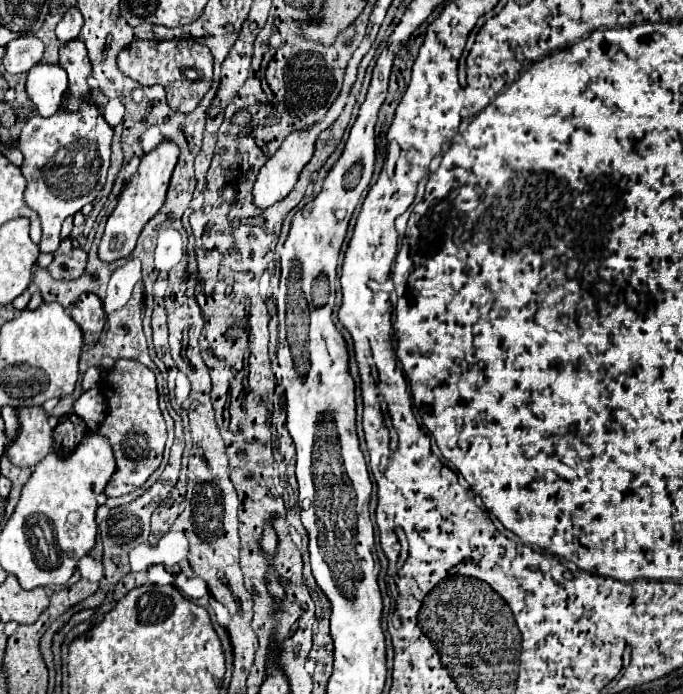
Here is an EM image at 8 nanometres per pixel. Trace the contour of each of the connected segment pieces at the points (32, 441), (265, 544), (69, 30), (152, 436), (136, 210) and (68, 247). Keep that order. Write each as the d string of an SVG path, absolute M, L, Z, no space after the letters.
M40 406L18 410L20 430L16 440L6 450L14 466L36 466L53 450L53 429L48 424L48 414Z
M266 526L264 534L262 534L262 540L260 540L262 548L264 548L268 554L274 554L274 550L276 550L276 542L278 542L278 538L276 538L276 532L274 532L270 526Z
M72 8L70 12L66 12L66 16L60 20L60 24L56 26L56 38L66 44L70 40L76 40L80 36L82 30L82 14L78 14L78 8Z
M116 360L114 368L108 370L101 385L104 388L108 414L102 424L102 434L110 438L118 472L106 486L106 496L116 498L138 490L148 476L160 466L164 442L166 442L166 424L158 408L156 378L150 368L136 360Z
M170 140L160 142L152 152L144 154L140 160L140 166L136 170L136 174L130 178L130 182L126 184L124 192L118 198L118 204L114 208L114 212L110 214L106 228L104 228L104 236L100 240L100 248L98 248L98 256L106 262L114 262L120 258L128 258L136 246L136 240L142 232L142 228L146 226L146 222L156 216L156 212L160 210L160 206L164 204L166 198L166 190L168 190L168 182L172 176L172 170L178 162L178 146Z
M64 238L48 272L54 280L76 280L86 270L86 252L72 246L72 238Z

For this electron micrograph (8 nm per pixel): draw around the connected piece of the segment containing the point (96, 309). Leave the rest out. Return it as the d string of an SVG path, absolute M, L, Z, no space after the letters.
M92 292L82 294L74 304L72 304L72 318L78 322L78 326L84 332L84 342L94 344L98 342L104 324L106 324L106 312L102 308L102 302L98 296Z

